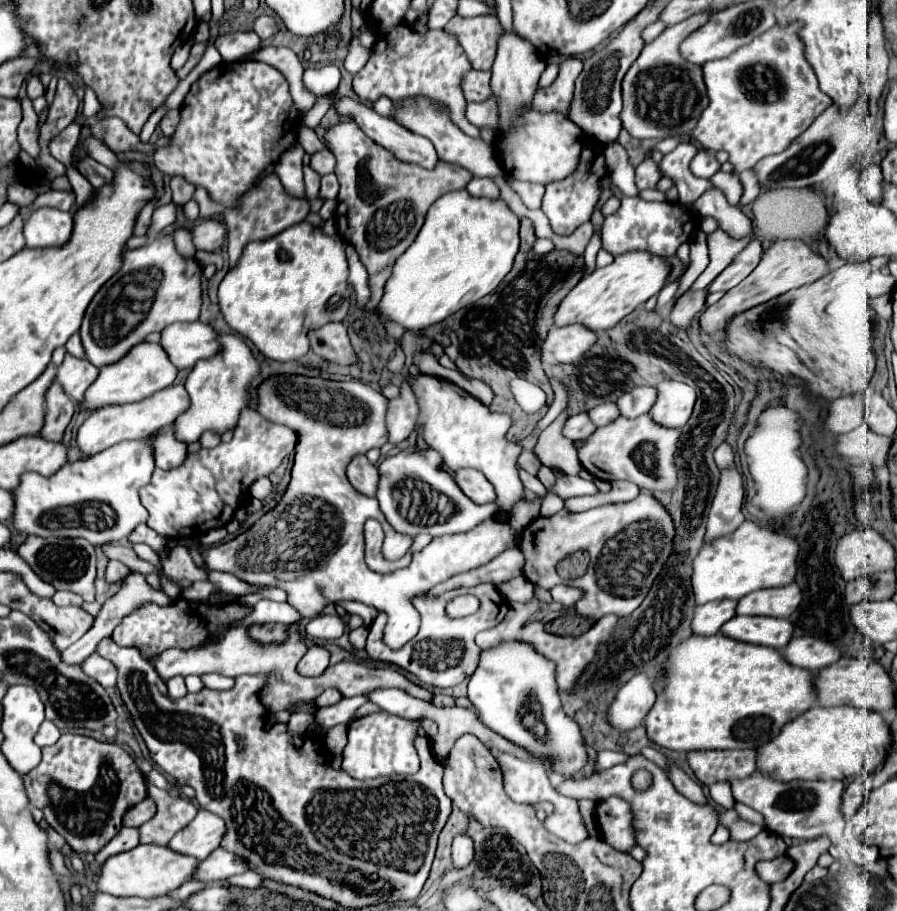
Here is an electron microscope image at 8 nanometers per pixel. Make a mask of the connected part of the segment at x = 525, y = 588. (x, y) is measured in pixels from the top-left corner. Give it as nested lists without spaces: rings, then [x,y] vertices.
[[[512,578],[508,582],[498,584],[498,592],[508,600],[508,602],[526,602],[534,594],[534,586],[526,582],[526,578]]]

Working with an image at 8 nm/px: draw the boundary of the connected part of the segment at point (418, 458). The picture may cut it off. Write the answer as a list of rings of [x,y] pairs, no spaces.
[[[416,446],[406,448],[394,456],[388,456],[380,462],[380,484],[378,484],[378,502],[380,510],[386,516],[388,524],[406,536],[418,536],[428,532],[432,536],[466,532],[478,522],[490,518],[498,504],[478,506],[466,498],[458,486],[454,486],[452,474],[442,470],[442,458],[436,450],[416,450]]]

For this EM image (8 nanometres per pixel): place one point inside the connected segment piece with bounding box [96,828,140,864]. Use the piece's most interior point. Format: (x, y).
(129, 839)

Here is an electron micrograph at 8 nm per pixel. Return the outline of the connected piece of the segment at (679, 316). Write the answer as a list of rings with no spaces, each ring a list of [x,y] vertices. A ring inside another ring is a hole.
[[[686,290],[680,298],[676,298],[670,306],[670,312],[668,312],[668,318],[670,322],[674,322],[678,328],[688,328],[690,326],[690,320],[702,312],[706,306],[704,306],[704,300],[706,300],[706,292],[704,290]]]

